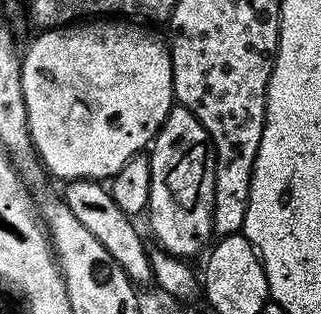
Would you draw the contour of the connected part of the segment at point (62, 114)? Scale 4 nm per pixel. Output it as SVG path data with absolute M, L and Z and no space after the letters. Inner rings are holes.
M91 18L86 22L72 22L62 28L49 28L38 33L39 37L36 38L35 41L32 42L31 45L22 53L22 64L21 64L21 87L24 90L24 98L25 98L25 109L28 110L28 128L31 131L31 140L34 144L34 149L38 155L38 159L41 161L42 166L50 175L53 177L60 176L63 182L68 180L94 180L96 182L106 181L108 178L112 178L117 175L119 171L121 171L122 167L125 166L127 162L135 155L142 153L144 149L148 147L154 141L155 135L159 132L160 126L165 122L165 118L169 114L169 110L173 107L173 97L175 95L175 91L173 90L173 70L171 69L171 54L166 43L163 44L158 40L157 37L154 36L151 32L146 32L143 28L144 25L139 22L132 22L127 18Z

